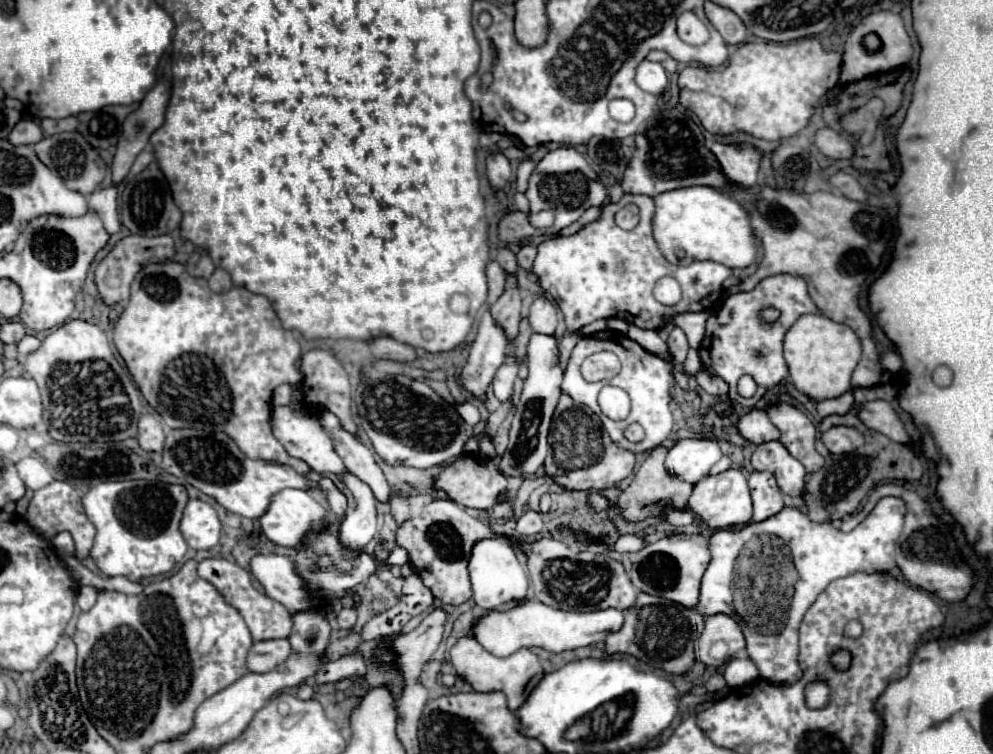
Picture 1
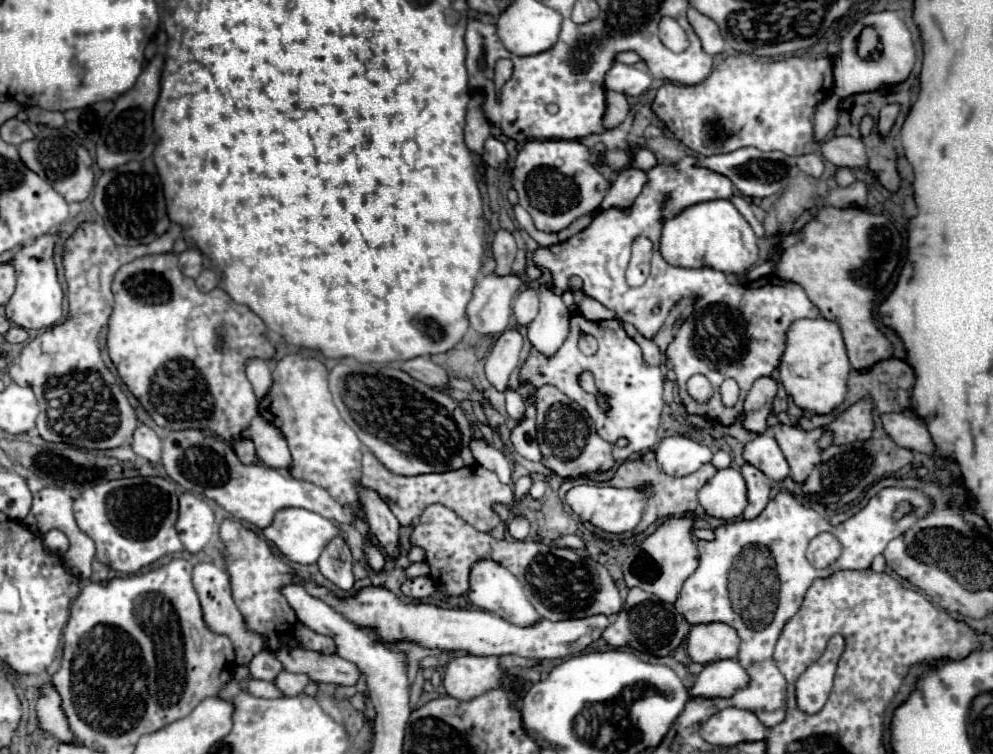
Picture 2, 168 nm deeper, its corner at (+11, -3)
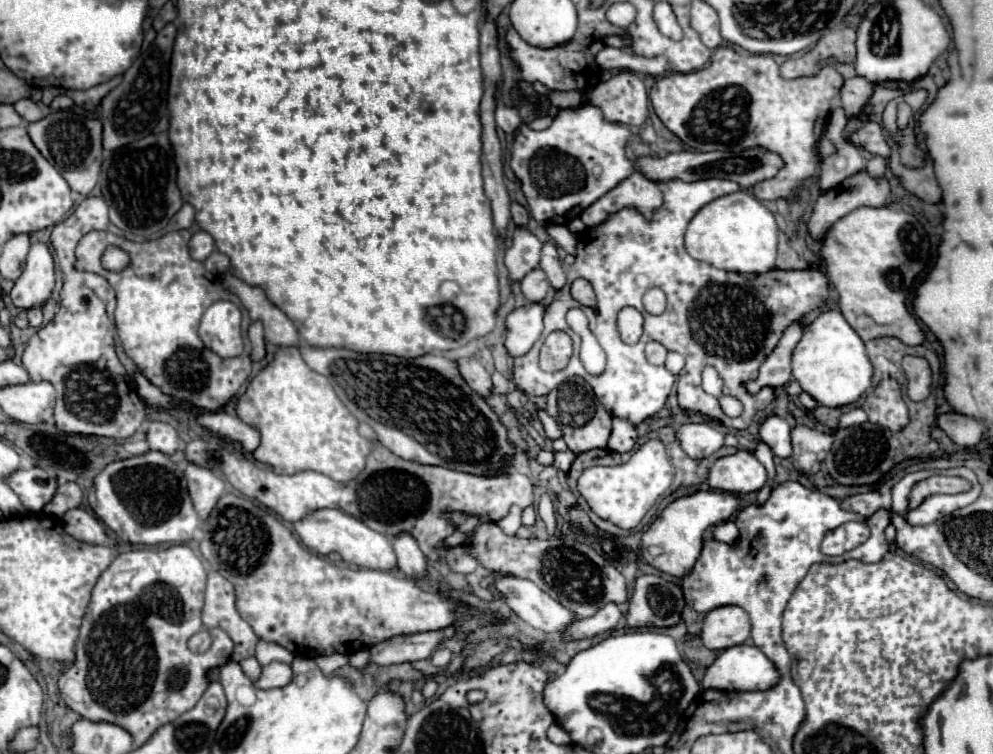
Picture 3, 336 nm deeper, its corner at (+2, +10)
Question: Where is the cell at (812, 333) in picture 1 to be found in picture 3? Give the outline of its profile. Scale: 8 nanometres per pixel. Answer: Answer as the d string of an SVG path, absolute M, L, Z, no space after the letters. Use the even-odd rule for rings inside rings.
M836 309L820 313L806 327L792 353L792 375L800 387L824 407L850 405L872 387L872 365L866 357L864 343Z

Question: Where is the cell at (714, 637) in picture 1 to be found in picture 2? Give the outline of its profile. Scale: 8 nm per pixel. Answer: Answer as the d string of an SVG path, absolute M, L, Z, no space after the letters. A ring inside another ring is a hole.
M713 622L691 626L687 636L687 654L693 662L709 664L723 658L735 658L739 650L739 634L733 626Z

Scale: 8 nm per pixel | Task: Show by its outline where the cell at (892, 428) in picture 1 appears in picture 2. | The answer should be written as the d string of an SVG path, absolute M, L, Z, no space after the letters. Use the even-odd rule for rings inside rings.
M883 414L883 428L899 446L935 456L933 438L921 418L913 414Z

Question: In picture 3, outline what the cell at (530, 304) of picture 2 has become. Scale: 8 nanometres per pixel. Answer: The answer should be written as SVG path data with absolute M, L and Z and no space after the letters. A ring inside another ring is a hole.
M542 269L530 271L530 273L520 281L520 285L522 285L524 297L526 297L530 303L540 303L540 301L546 297L548 289L550 289L550 283L548 283L548 279L546 279L546 275L544 275Z

